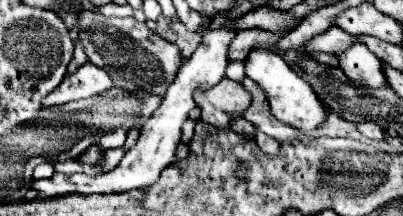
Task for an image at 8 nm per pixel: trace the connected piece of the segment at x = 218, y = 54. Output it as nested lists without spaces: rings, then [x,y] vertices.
[[[220,29],[220,31],[206,33],[202,37],[200,47],[194,51],[192,57],[188,57],[184,61],[184,65],[180,67],[180,73],[176,75],[176,81],[168,87],[168,93],[162,97],[160,107],[144,123],[138,143],[122,157],[122,161],[116,169],[112,169],[104,175],[96,175],[96,177],[90,177],[86,173],[74,173],[74,175],[54,173],[54,177],[50,177],[50,179],[32,181],[30,189],[34,189],[38,193],[38,197],[60,197],[60,195],[70,195],[70,193],[84,193],[84,195],[88,195],[88,193],[122,193],[122,191],[146,189],[146,187],[154,185],[160,177],[160,171],[164,167],[168,167],[172,161],[176,161],[174,153],[176,153],[176,147],[180,145],[180,137],[182,137],[180,127],[188,119],[190,109],[196,107],[194,91],[196,89],[208,91],[224,77],[224,69],[228,65],[226,51],[228,51],[228,45],[234,39],[234,35],[236,35],[234,31]]]

